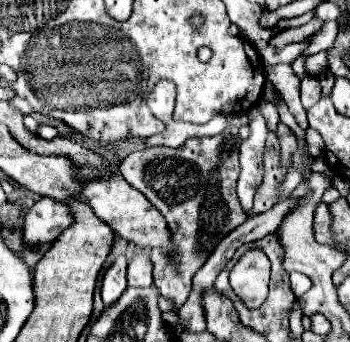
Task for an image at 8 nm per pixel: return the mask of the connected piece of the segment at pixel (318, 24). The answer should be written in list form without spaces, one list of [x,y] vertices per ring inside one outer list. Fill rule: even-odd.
[[[314,18],[303,26],[289,28],[281,32],[277,36],[270,39],[269,45],[280,49],[286,46],[287,44],[303,41],[306,37],[317,32],[323,26],[323,24],[324,22],[322,20]]]

